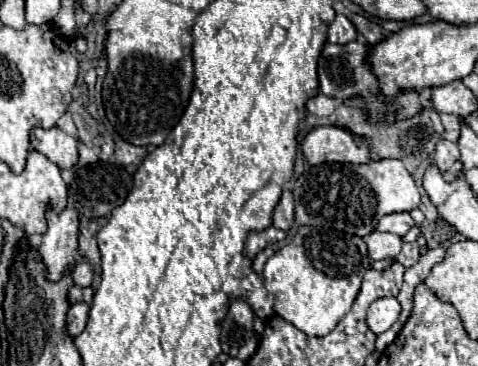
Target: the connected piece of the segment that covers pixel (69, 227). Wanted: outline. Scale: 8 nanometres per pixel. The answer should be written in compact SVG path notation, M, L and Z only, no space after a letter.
M65 206L65 210L55 212L47 208L47 232L43 234L43 242L39 246L41 258L47 264L49 280L59 280L65 268L75 264L77 250L77 234L79 234L79 212L73 206Z

